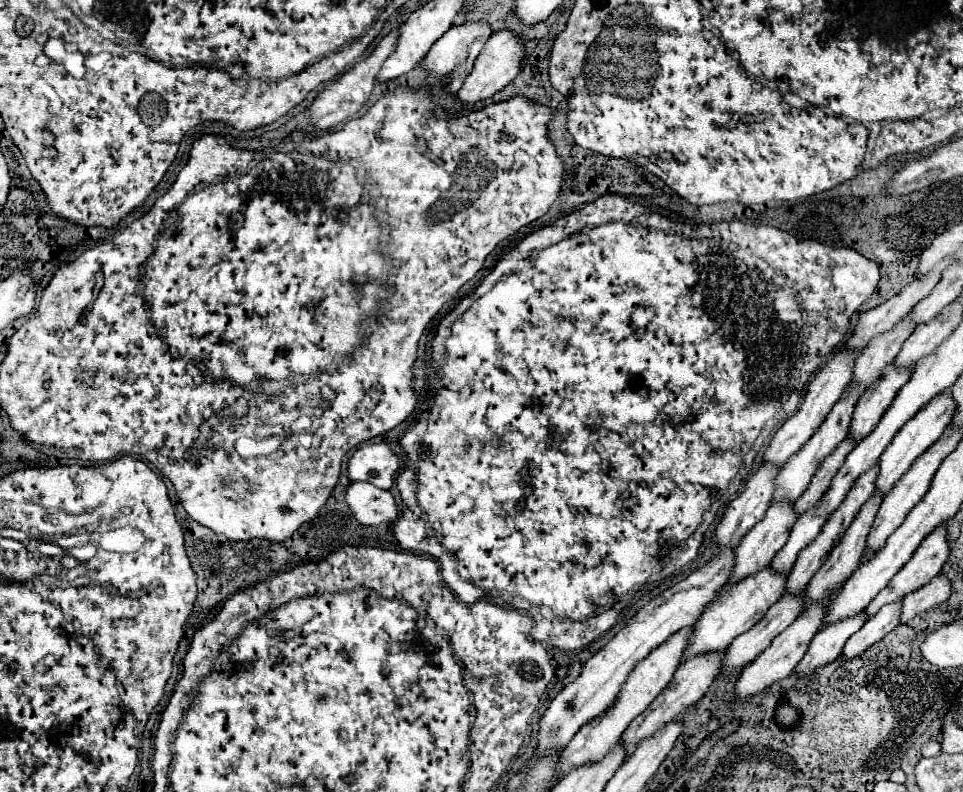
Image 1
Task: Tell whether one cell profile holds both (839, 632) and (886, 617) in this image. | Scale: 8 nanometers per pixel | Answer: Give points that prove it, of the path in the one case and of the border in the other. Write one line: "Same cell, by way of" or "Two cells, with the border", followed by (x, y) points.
Two cells, with the border (841, 657), (846, 641), (869, 618)

